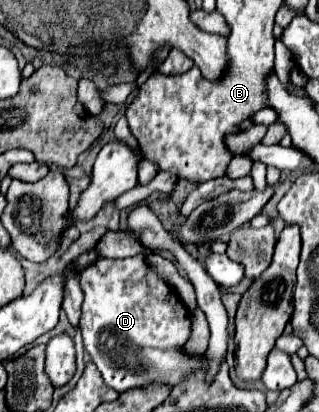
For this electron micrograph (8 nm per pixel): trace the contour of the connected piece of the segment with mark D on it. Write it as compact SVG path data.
M143 254L123 258L123 260L99 258L97 262L89 264L89 268L81 270L81 288L85 294L85 300L81 306L79 328L83 334L85 350L89 352L99 372L103 374L103 380L107 386L111 386L117 392L139 388L139 386L151 384L153 380L175 386L179 384L183 374L197 370L197 364L189 360L185 352L181 352L181 348L189 338L191 314L181 304L177 292L173 292L173 288L169 288L155 272L149 270Z

